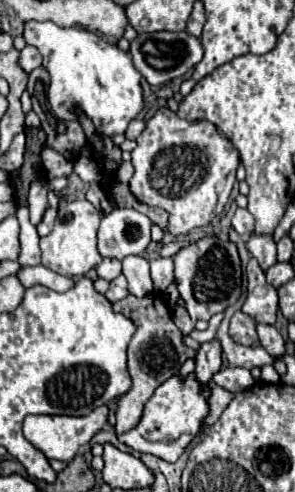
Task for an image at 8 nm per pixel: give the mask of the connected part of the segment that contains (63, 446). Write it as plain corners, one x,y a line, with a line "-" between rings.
96,407
86,417
70,417
70,415
28,415
24,419
24,437
40,449
48,459
60,459
68,463
82,445
86,445
96,431
102,429
102,425
108,419
108,407

